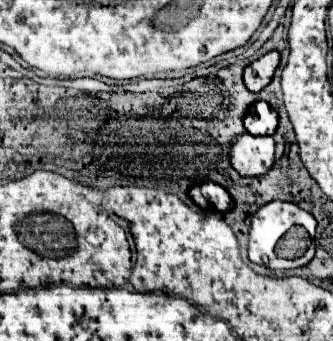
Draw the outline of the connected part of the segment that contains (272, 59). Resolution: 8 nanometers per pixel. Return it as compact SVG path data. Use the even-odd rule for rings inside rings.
M270 51L264 57L260 57L254 63L250 63L244 69L244 83L246 83L246 87L252 93L262 91L272 81L272 75L274 75L278 63L280 63L280 53L278 51Z

